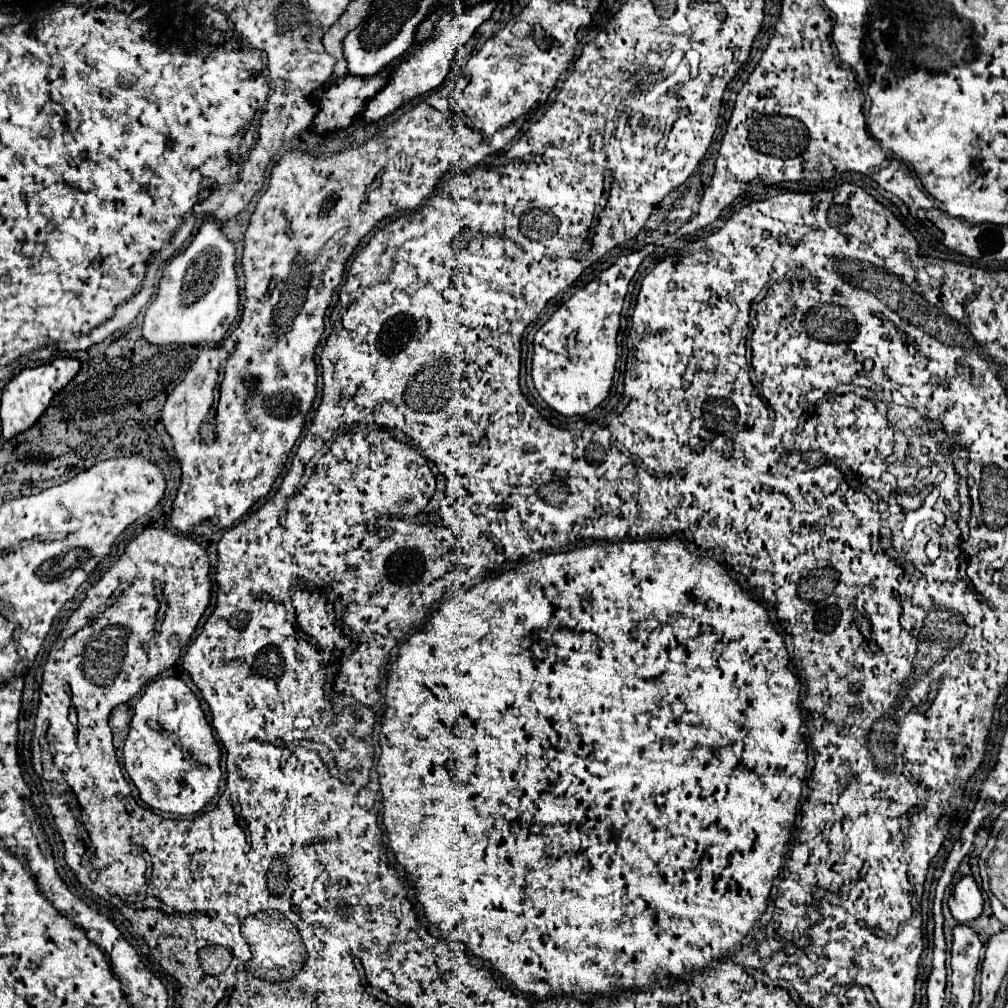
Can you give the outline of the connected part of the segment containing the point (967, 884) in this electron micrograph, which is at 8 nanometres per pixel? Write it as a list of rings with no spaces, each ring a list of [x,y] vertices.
[[[964,875],[960,881],[956,881],[952,897],[948,899],[948,907],[958,923],[968,923],[980,917],[982,903],[982,893],[972,875]]]

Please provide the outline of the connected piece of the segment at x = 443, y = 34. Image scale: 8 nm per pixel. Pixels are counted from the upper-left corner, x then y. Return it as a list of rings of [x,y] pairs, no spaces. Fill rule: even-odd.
[[[492,1],[490,5],[478,5],[478,9],[472,9],[470,13],[466,13],[466,17],[454,17],[452,13],[450,17],[442,17],[442,21],[438,23],[438,37],[434,37],[434,41],[426,41],[426,45],[418,49],[418,53],[410,53],[410,57],[406,57],[406,61],[402,61],[402,65],[394,69],[394,77],[390,77],[390,85],[386,85],[386,89],[382,89],[378,97],[372,97],[368,101],[366,111],[362,113],[364,121],[378,121],[390,115],[394,109],[402,107],[406,101],[414,99],[416,95],[422,95],[438,87],[450,71],[456,49],[474,35],[474,31],[492,15],[494,7],[496,7],[496,1]]]

